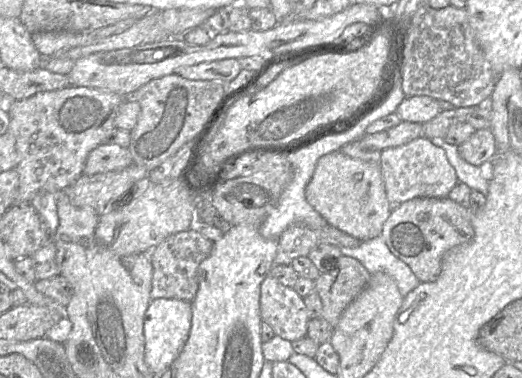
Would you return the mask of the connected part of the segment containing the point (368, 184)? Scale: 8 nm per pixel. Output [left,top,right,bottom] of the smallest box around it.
[305,150,391,241]

